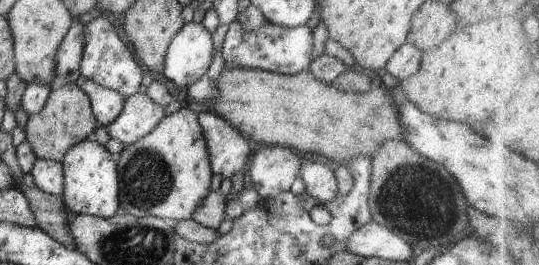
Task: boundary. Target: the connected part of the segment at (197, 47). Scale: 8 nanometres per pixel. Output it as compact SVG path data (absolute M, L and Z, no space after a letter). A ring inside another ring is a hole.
M201 22L185 24L169 44L161 76L173 81L177 88L188 88L206 76L213 48L211 33Z

